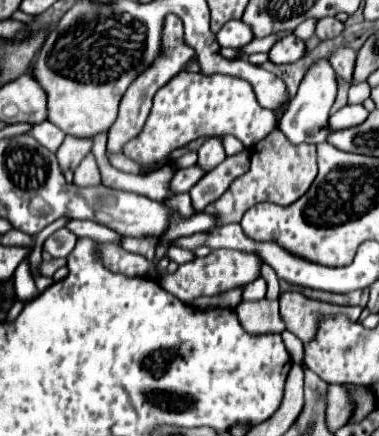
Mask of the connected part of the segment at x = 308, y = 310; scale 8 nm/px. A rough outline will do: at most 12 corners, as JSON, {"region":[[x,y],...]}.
{"region":[[300,292],[280,294],[286,328],[310,342],[318,316],[344,314],[356,322],[360,306],[308,300]]}

